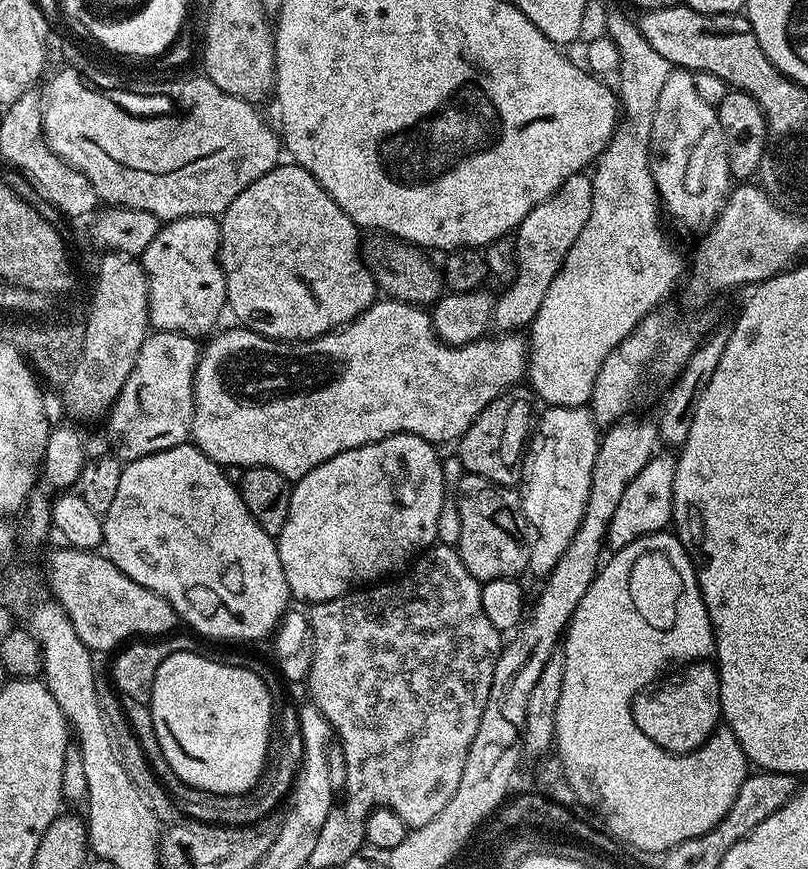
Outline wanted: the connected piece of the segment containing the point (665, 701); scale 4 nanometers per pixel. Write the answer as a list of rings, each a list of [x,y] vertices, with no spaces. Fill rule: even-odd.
[[[697,662],[686,669],[684,682],[672,682],[666,686],[645,691],[632,701],[635,725],[656,745],[676,755],[698,749],[719,727],[720,679],[715,667],[708,662]]]

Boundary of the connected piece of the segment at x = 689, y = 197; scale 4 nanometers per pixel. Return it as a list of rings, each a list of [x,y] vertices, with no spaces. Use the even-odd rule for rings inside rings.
[[[674,70],[662,85],[652,127],[652,151],[656,155],[652,160],[652,177],[667,215],[669,212],[682,223],[703,229],[720,215],[734,181],[730,174],[726,138],[715,107],[702,100],[694,80],[691,71]]]

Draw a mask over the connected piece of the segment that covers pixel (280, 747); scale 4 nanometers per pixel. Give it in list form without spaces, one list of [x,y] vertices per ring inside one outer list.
[[[292,718],[288,728],[282,729],[281,732],[279,729],[275,733],[274,743],[270,748],[270,763],[265,767],[264,774],[256,783],[256,787],[242,796],[223,796],[206,790],[198,790],[194,786],[182,782],[182,778],[178,778],[178,774],[174,774],[174,770],[170,770],[164,756],[151,756],[149,760],[156,760],[153,768],[160,768],[160,773],[156,777],[160,780],[168,780],[168,784],[164,788],[182,809],[183,815],[188,816],[189,821],[198,824],[225,824],[231,828],[241,828],[247,824],[258,824],[262,820],[269,819],[273,815],[271,812],[279,806],[280,799],[283,796],[285,799],[291,793],[292,781],[295,780],[302,762],[300,722],[299,719]]]

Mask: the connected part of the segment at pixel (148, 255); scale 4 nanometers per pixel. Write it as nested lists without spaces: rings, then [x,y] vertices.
[[[191,216],[167,221],[154,242],[146,246],[142,263],[148,279],[148,318],[153,329],[200,338],[203,332],[211,333],[217,327],[216,319],[220,311],[225,311],[228,298],[224,269],[220,266],[220,222],[217,217]]]

